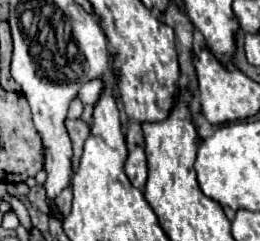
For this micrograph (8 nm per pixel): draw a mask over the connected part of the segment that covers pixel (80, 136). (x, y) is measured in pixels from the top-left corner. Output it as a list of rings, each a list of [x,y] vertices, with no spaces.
[[[67,120],[65,126],[67,126],[67,132],[69,132],[71,140],[73,140],[73,170],[75,170],[77,164],[79,164],[79,158],[81,158],[83,142],[89,136],[89,126],[85,122],[81,122],[81,120]]]

